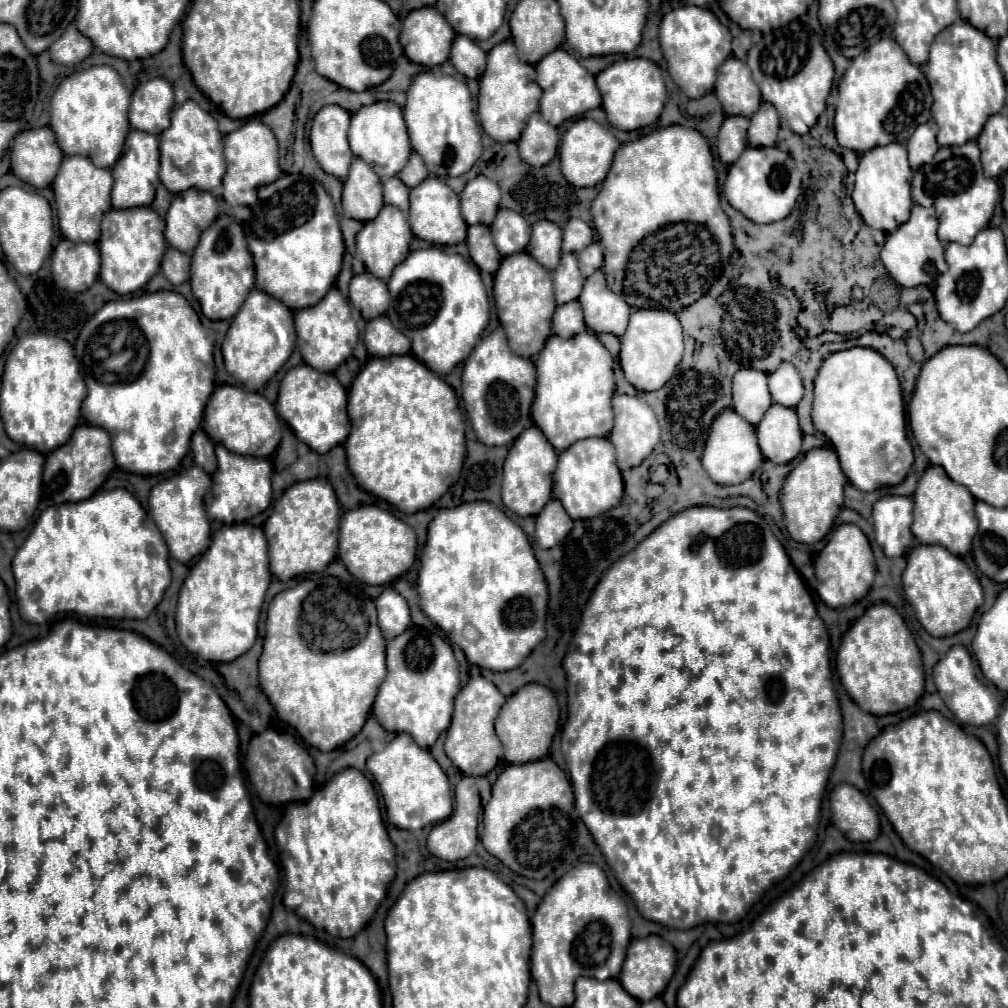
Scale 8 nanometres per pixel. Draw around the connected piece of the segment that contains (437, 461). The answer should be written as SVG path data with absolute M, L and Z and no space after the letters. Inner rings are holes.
M414 355L372 357L356 375L348 393L350 435L344 442L348 467L362 489L400 507L404 513L416 513L436 503L456 481L464 463L464 419L458 409L454 389L438 375L428 371Z

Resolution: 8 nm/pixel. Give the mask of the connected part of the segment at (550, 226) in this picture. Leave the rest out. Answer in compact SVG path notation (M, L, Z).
M534 223L532 237L528 245L528 253L548 271L554 271L560 261L560 243L562 243L562 229L556 223Z

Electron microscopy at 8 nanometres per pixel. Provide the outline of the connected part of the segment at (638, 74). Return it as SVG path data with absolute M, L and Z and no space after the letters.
M644 57L622 59L612 63L596 75L596 85L602 93L602 109L606 111L608 121L622 131L652 125L660 117L662 107L666 103L666 85L660 67Z

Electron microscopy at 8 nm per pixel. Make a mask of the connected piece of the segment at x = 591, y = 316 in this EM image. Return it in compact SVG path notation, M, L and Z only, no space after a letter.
M600 269L584 281L578 301L584 309L586 327L594 333L612 333L620 337L626 331L630 307L620 299L620 295L606 287L606 279Z

